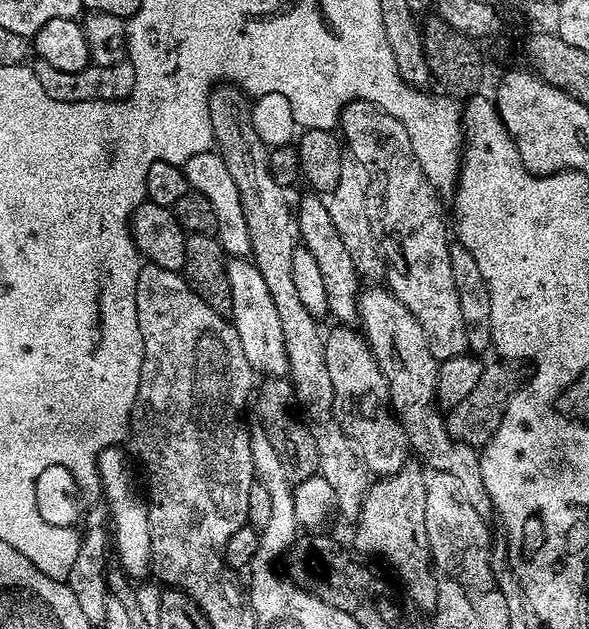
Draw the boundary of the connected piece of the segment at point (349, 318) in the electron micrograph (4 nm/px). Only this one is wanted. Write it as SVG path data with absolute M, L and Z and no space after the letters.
M308 191L305 194L300 201L300 209L298 205L294 213L299 240L303 248L308 249L310 255L314 255L320 268L322 284L326 286L328 313L336 316L341 326L355 326L360 320L359 300L362 292L362 278L354 267L354 259L350 251L346 251L346 243L342 243L342 235L338 235L338 227L334 227L334 219L330 219L327 200L315 191Z

